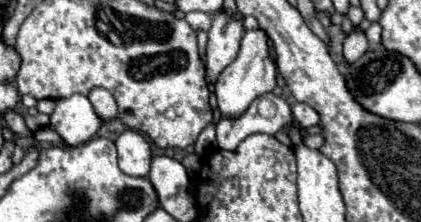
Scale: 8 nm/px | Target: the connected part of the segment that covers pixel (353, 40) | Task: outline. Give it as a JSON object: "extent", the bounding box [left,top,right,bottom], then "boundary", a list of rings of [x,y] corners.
{"extent":[343,30,369,64],"boundary":[[[353,30],[353,32],[347,36],[347,40],[345,40],[345,50],[343,50],[347,62],[353,64],[353,62],[359,60],[367,50],[369,50],[369,44],[367,44],[365,34]]]}

